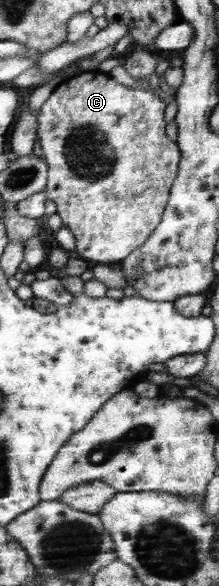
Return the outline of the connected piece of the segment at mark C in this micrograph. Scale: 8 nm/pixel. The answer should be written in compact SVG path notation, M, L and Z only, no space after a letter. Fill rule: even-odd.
M86 70L69 80L63 80L55 86L45 102L39 106L36 114L36 136L43 153L43 160L47 164L47 178L45 192L46 199L51 200L56 207L56 214L61 219L62 227L67 228L75 240L75 252L82 259L99 263L122 261L131 252L141 246L153 233L162 219L166 208L169 186L173 185L177 162L181 161L181 152L177 150L177 142L165 138L165 122L163 122L163 102L151 91L140 87L125 87L112 79L109 74L99 70Z

